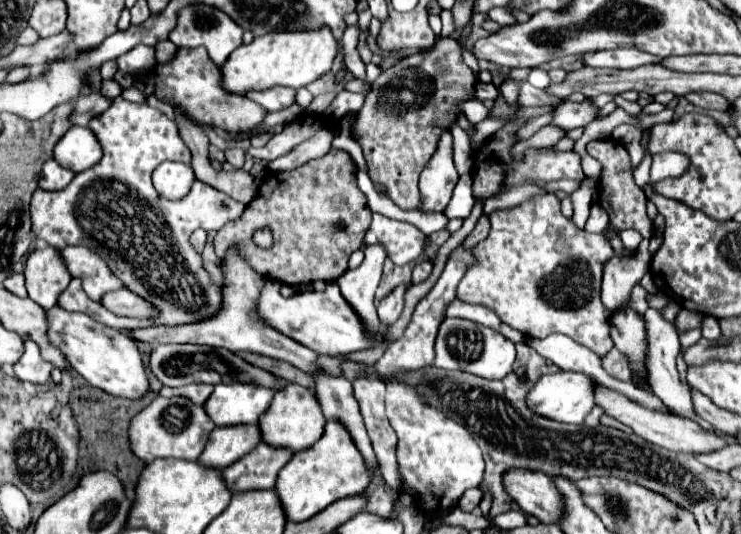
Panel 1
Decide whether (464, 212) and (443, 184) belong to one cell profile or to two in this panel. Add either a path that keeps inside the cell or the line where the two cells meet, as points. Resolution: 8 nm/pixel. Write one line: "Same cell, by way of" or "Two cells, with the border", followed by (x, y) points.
Two cells, with the border (443, 212), (447, 208), (447, 205), (449, 204), (452, 198), (453, 190), (460, 177)

